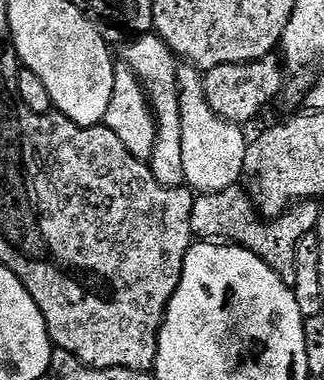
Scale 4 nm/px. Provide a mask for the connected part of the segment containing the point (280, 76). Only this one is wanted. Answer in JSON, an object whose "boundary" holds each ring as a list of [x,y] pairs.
{"boundary":[[[274,54],[237,65],[217,65],[202,76],[204,95],[213,111],[235,124],[248,125],[285,91],[285,67]]]}

